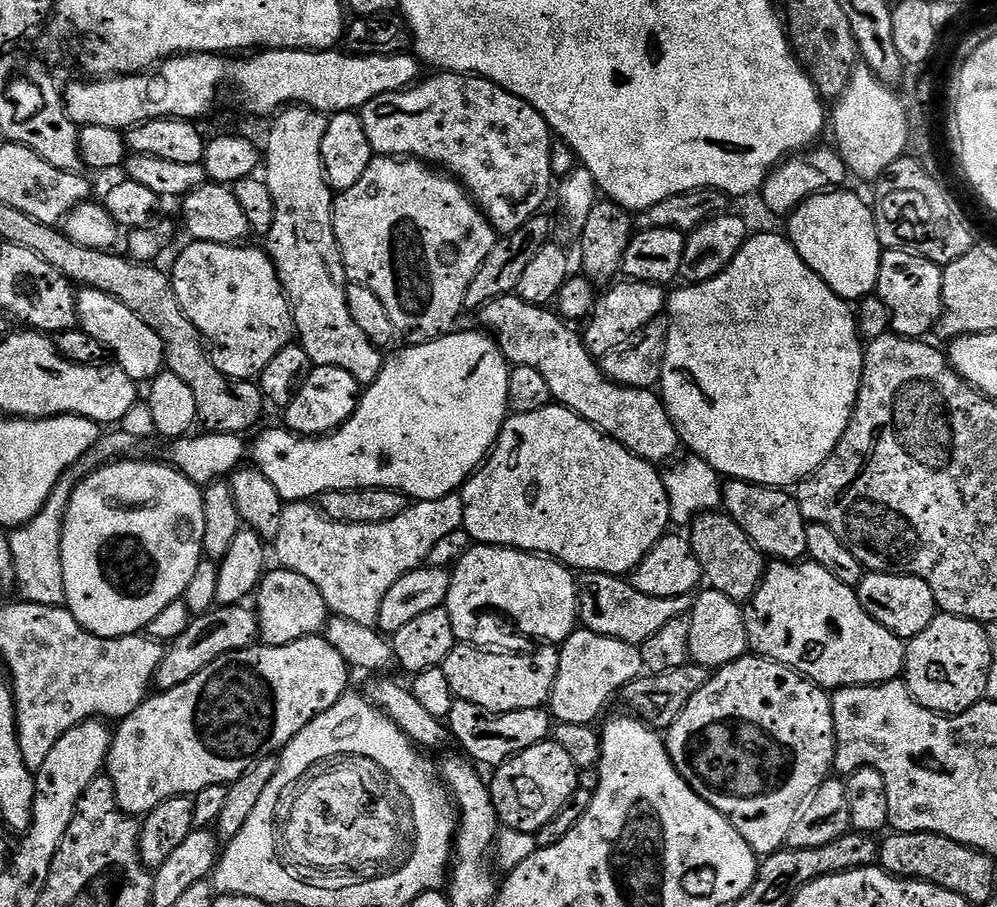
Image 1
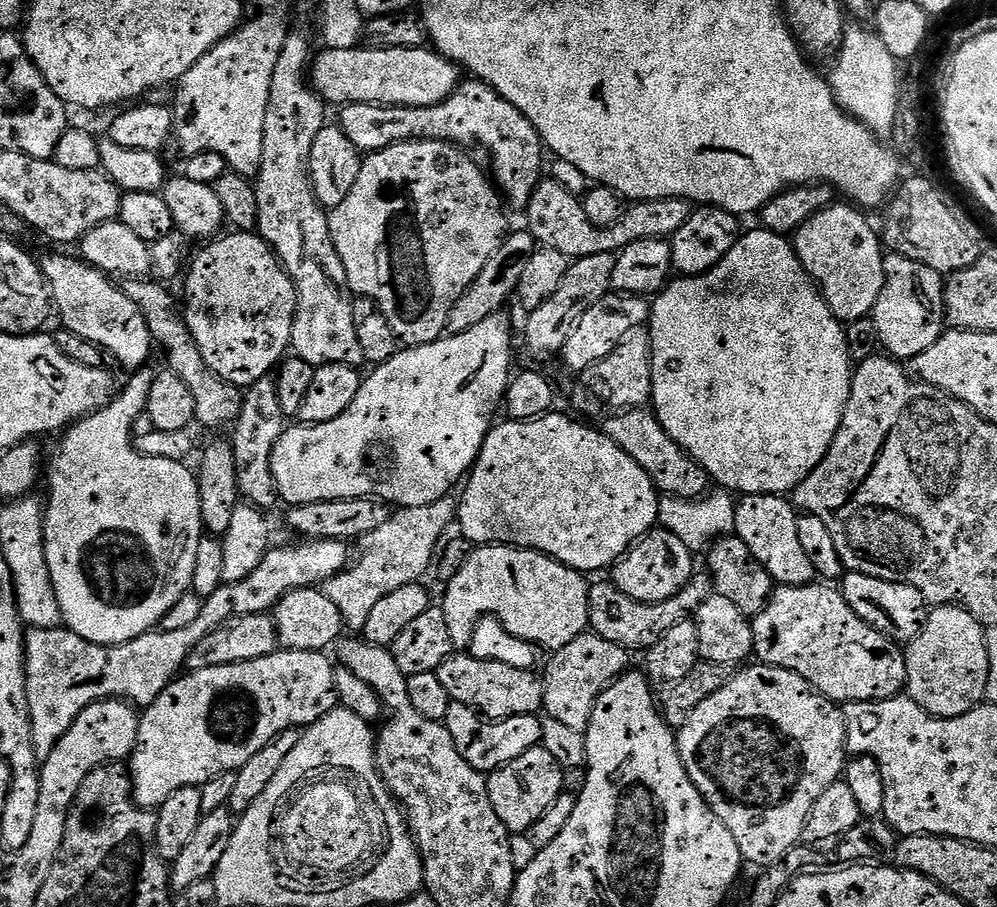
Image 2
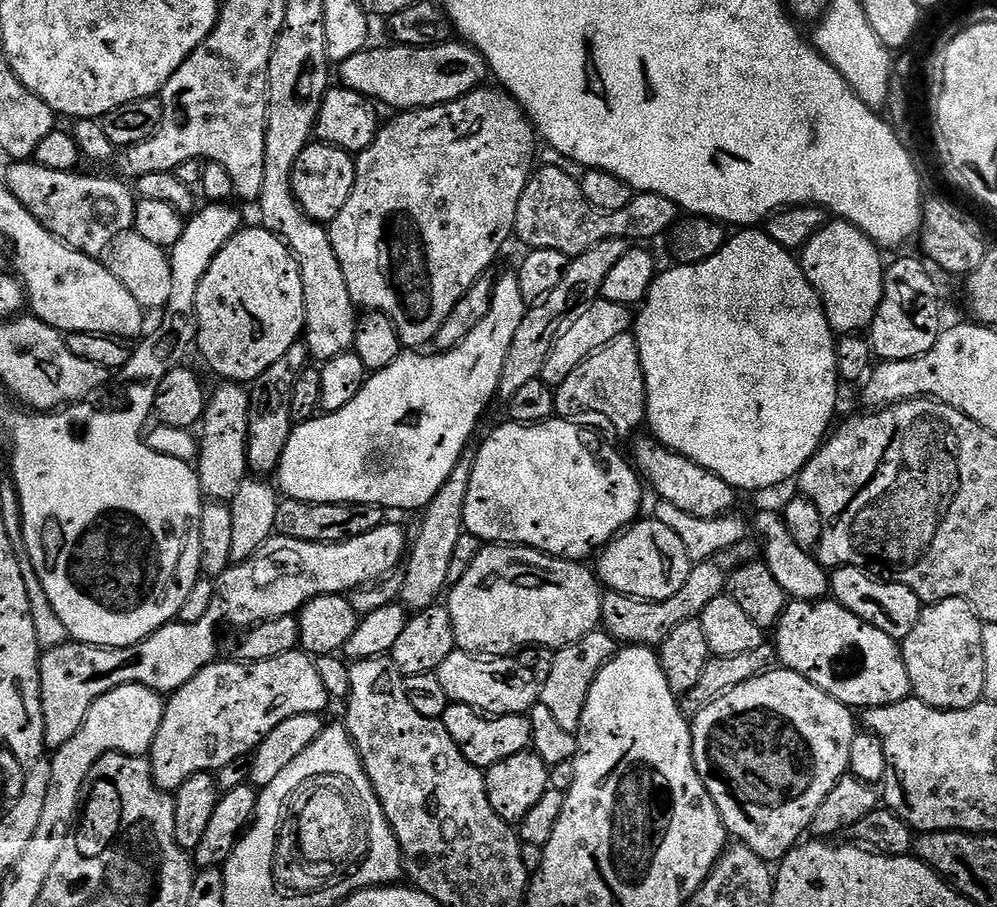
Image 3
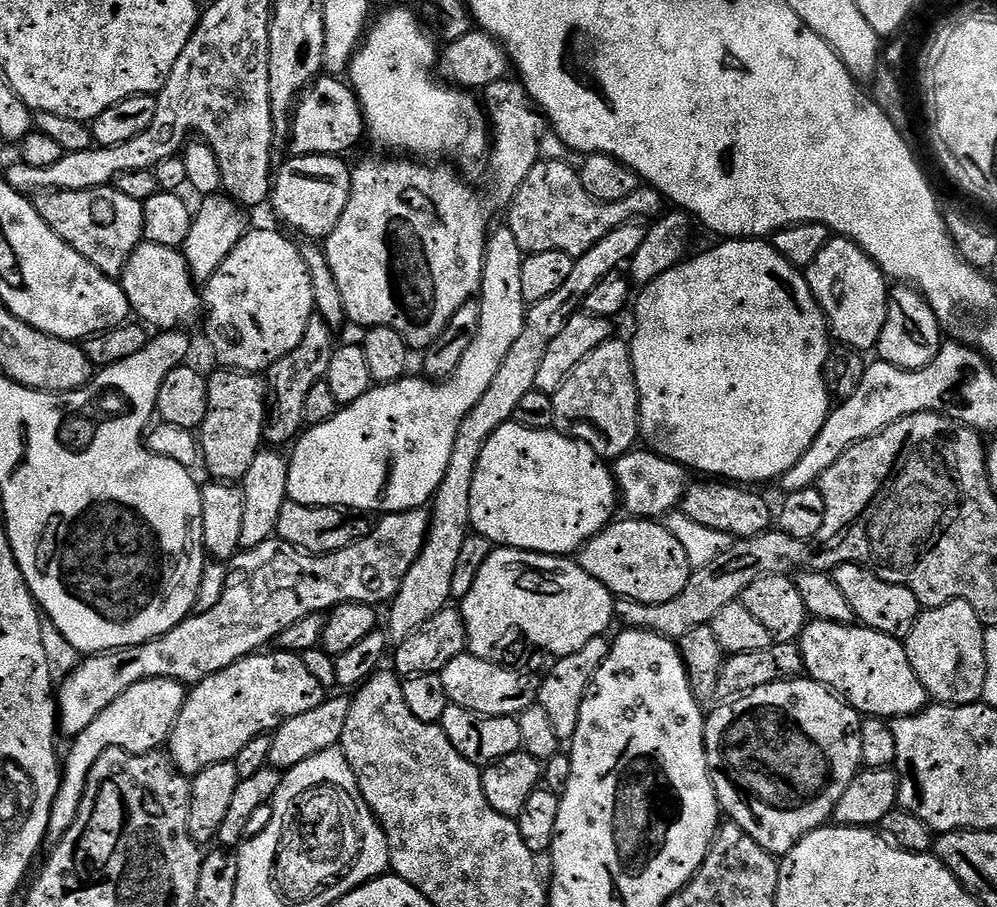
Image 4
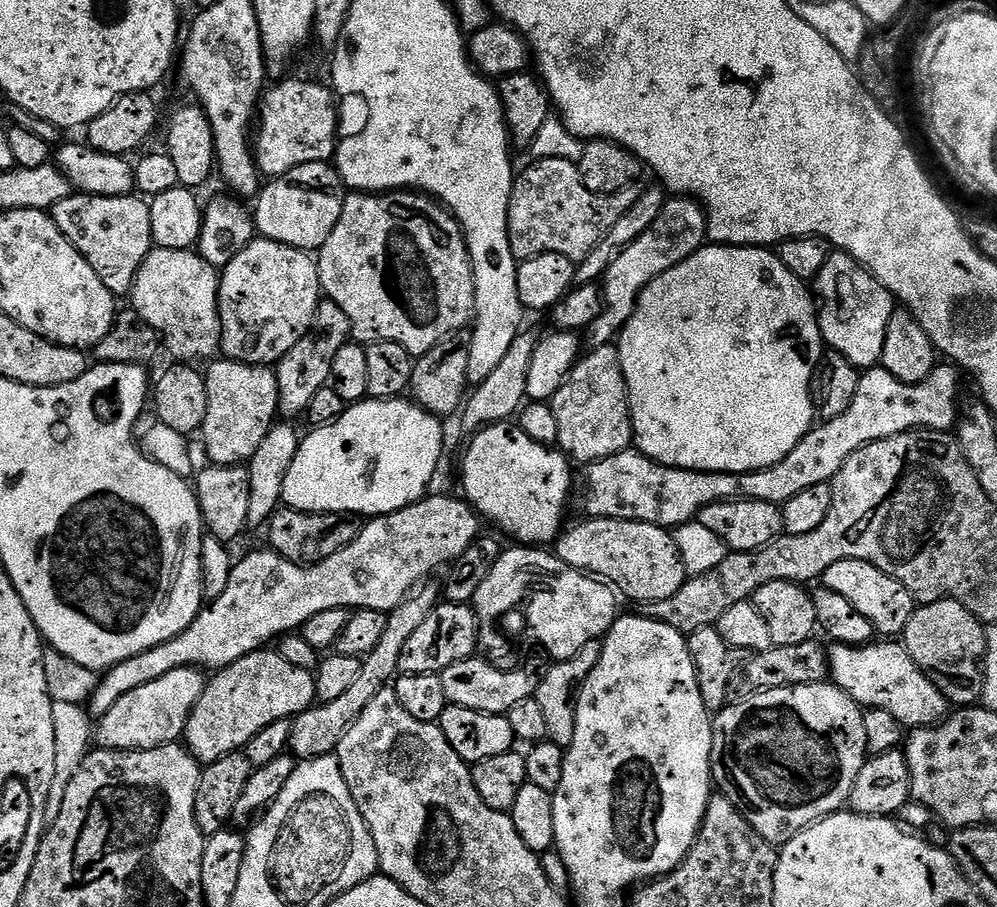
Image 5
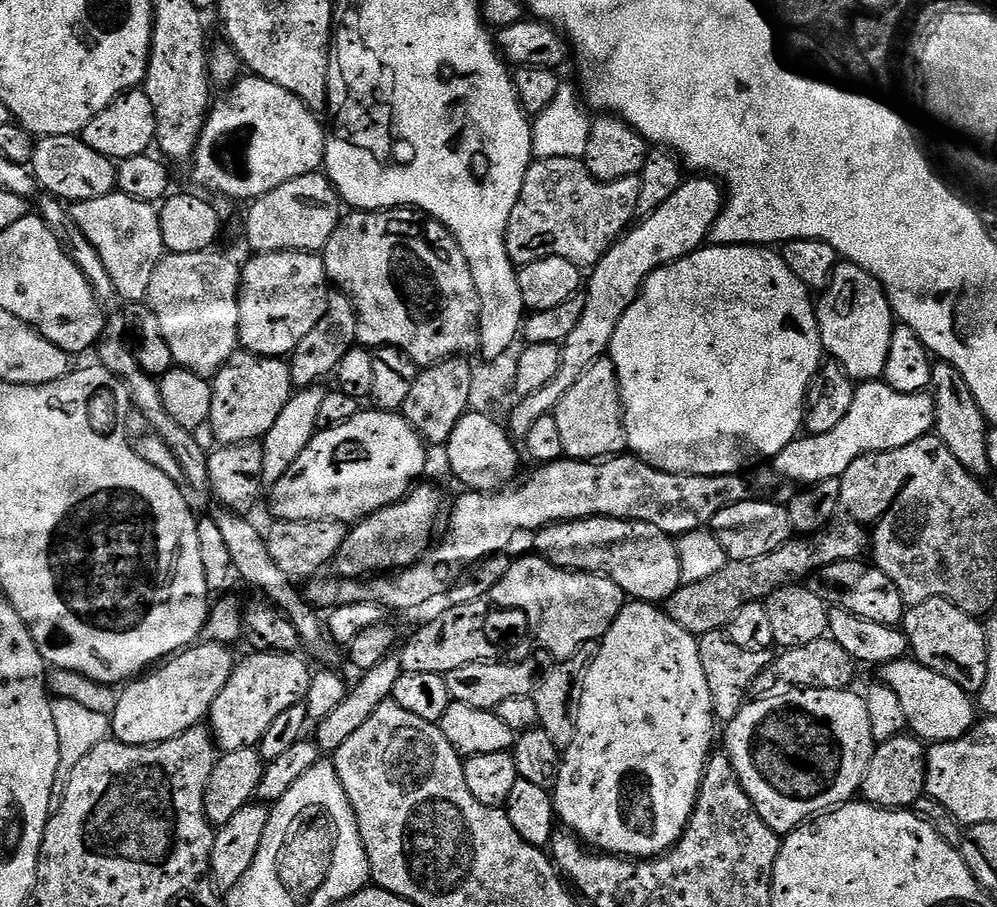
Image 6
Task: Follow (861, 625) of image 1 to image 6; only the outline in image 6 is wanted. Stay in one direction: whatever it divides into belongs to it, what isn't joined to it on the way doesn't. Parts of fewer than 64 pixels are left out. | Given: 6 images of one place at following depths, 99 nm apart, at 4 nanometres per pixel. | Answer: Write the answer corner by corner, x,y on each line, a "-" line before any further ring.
916,659
895,660
883,665
879,672
882,683
890,686
890,690
894,690
902,702
911,735
929,745
954,742
978,723
978,708
970,693
962,690
962,686
954,686
950,678
934,674
934,670
922,666

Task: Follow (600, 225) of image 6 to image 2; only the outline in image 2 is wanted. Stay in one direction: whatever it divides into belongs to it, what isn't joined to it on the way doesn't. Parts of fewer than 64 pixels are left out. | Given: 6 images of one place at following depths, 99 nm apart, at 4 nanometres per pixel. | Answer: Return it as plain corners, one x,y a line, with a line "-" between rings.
551,178
541,179
534,190
526,209
528,215
527,231
536,239
537,245
550,250
562,250
569,261
590,258
590,254
619,253
630,242
642,242
642,238
671,238
690,218
694,209
693,201
682,198
658,198
657,200
638,200
629,203
626,214
610,226
603,228
590,222
581,197
576,196
566,186

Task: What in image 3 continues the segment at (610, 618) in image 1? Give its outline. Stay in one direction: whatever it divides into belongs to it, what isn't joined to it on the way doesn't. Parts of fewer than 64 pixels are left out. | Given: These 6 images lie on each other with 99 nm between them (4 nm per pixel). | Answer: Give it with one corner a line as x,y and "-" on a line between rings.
749,545
730,546
730,550
722,550
709,560
693,563
690,578
686,578
686,586
674,594
669,600
636,600
633,596
605,591
600,598
600,622
603,631
612,635
624,646
659,646
681,622
699,620
702,610
714,602
714,598
725,595
728,579
732,573
745,563

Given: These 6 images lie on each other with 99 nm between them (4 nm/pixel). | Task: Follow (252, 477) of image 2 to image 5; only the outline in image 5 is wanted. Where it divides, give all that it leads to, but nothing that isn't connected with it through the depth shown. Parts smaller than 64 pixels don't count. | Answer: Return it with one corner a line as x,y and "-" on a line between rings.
327,298
321,299
312,329
300,339
298,346
294,346
294,350
290,350
274,365
278,378
279,415
281,417
303,417
310,406
310,398
314,398
318,390
329,387
334,357
338,354
338,350
342,350
344,344
349,343
351,334
350,318
346,318
342,306
338,306
333,300

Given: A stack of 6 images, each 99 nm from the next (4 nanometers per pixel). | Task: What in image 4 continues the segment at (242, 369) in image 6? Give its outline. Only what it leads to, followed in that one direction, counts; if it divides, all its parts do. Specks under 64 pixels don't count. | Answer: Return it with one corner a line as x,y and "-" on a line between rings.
216,370
213,376
207,377
208,381
208,409
206,418
198,429
198,443
202,453
203,467
208,467
208,472
216,482
243,481
246,470
250,470
254,458
262,451
264,439
264,422
266,419
266,384
259,375
250,372
235,370

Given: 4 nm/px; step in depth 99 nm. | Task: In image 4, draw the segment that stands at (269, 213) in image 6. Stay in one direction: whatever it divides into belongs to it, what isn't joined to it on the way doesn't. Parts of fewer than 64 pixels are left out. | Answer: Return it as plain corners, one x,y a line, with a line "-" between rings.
292,156
284,165
277,167
272,181
270,208
276,211
276,216
285,224
285,229
293,228
296,232
308,236
309,241
323,241
338,226
338,218
342,218
342,210
346,210
346,202
352,189
352,168
344,165
339,156

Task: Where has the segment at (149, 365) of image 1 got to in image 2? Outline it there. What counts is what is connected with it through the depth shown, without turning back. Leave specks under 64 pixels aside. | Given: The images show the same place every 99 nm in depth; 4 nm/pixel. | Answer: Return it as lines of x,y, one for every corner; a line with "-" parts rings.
48,256
42,260
44,279
48,281
52,303
58,316
60,312
60,320
64,323
61,325
67,331
105,348
117,365
120,363
122,367
128,368
127,370
139,370
145,367
152,356
154,341
150,334
150,326
146,326
146,318
142,318
142,310
134,306
134,302
125,294
123,287
116,285
115,288
111,284
113,281
99,268
94,268
91,264
84,263
83,259
73,256

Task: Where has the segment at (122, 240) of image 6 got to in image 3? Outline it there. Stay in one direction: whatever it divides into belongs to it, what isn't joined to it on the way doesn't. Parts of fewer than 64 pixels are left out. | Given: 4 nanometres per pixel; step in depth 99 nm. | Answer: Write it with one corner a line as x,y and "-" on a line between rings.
35,159
9,165
8,173
2,176
2,182
10,194
14,194
14,198
18,198
18,202
22,202
22,206
34,214
38,223
66,246
93,258
100,258
122,233
132,228
136,200
133,189
123,179
83,176
80,170
50,170
37,164

